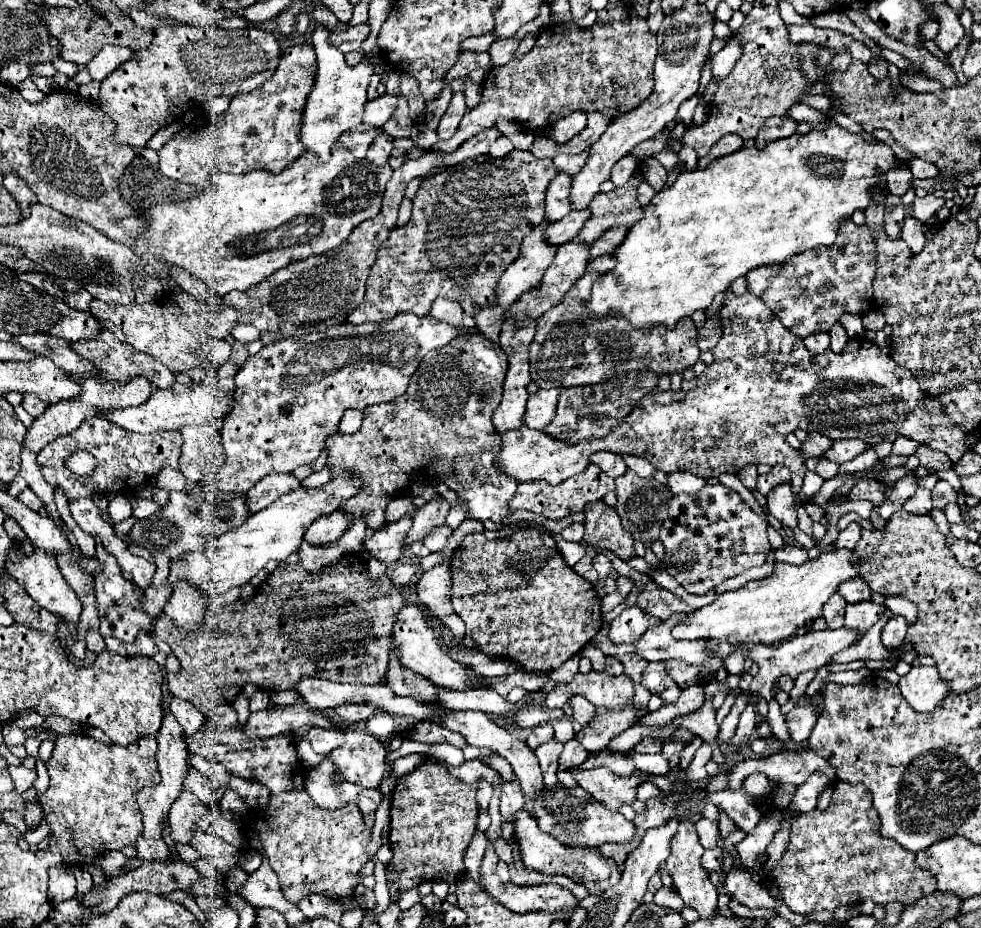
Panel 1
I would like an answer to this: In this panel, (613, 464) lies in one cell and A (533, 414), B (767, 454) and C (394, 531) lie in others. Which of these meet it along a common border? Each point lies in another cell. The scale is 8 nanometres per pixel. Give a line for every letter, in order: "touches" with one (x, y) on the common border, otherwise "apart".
A: apart
B: touches (602, 450)
C: apart

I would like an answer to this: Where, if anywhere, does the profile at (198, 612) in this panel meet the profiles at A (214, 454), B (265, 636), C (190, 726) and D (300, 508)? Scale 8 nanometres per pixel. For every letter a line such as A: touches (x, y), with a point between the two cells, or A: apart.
A: apart
B: touches (185, 629)
C: apart
D: touches (192, 587)

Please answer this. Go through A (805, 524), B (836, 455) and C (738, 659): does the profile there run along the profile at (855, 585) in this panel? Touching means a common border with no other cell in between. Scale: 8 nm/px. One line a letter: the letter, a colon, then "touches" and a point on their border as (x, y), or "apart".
A: apart
B: apart
C: apart

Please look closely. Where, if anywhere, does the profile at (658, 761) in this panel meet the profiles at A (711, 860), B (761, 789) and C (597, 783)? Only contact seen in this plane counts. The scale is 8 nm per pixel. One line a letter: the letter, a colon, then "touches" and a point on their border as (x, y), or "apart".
A: apart
B: apart
C: touches (643, 770)

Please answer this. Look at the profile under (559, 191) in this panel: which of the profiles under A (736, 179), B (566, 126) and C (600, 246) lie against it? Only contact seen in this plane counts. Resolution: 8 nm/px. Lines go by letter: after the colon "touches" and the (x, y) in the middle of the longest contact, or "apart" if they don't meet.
A: apart
B: apart
C: apart

